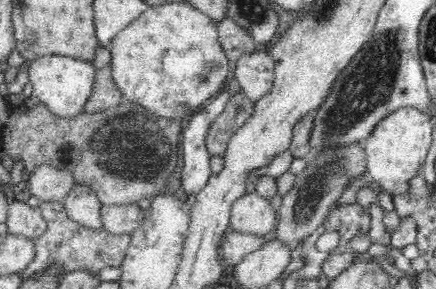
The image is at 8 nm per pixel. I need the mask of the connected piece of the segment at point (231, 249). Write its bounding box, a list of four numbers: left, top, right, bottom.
[220,228,266,267]

